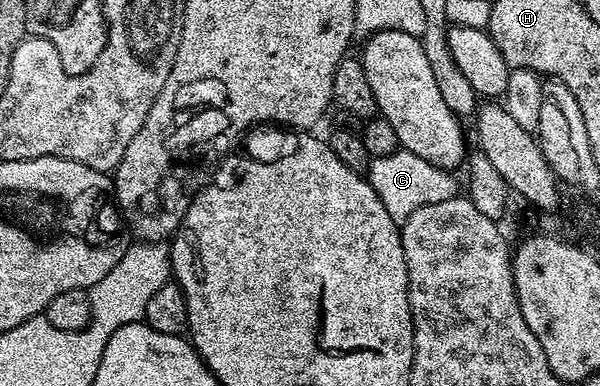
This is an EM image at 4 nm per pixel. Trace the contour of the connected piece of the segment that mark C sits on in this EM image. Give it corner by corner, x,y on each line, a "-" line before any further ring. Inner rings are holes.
403,148
381,158
371,159
366,166
367,180
374,192
378,192
382,208
386,208
386,212
390,212
390,220
398,224
403,224
410,215
418,212
418,208
426,204
442,204
442,200
457,197
456,176
455,173
438,168
430,164
430,160
422,160
422,156
414,156
414,152

